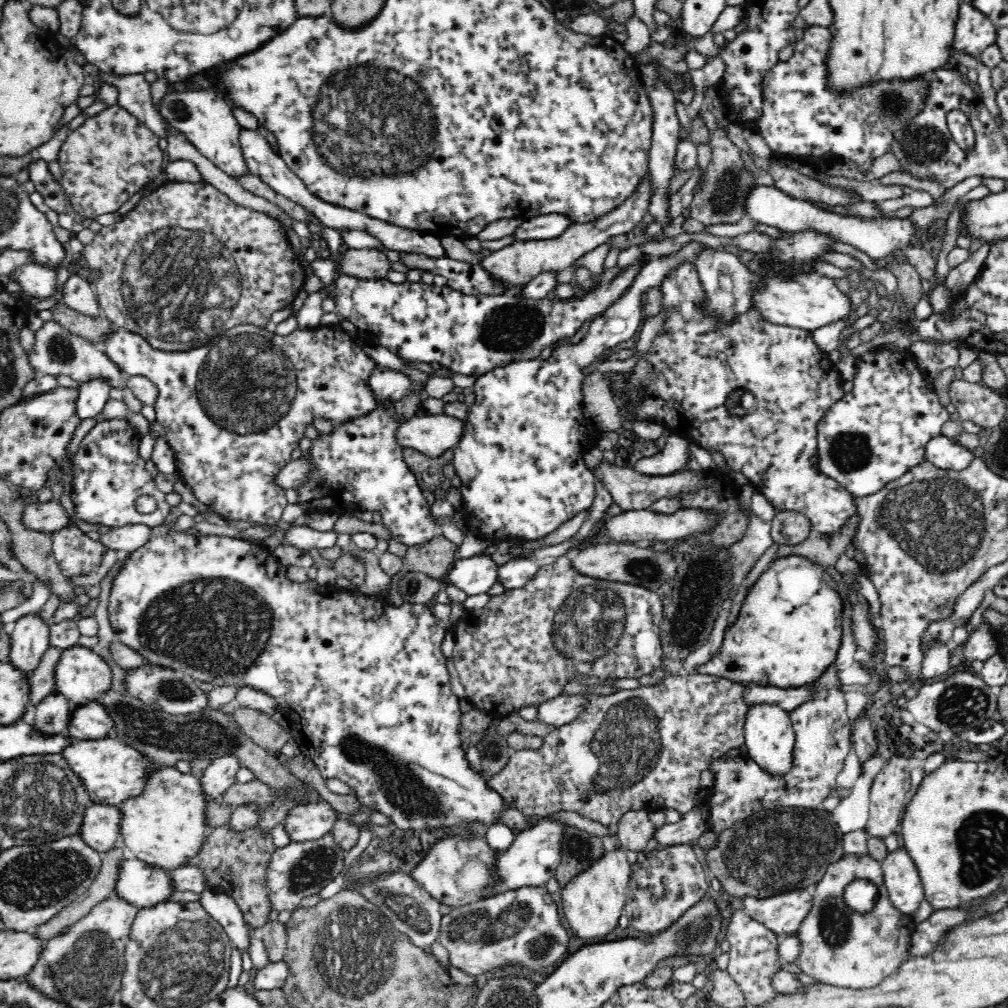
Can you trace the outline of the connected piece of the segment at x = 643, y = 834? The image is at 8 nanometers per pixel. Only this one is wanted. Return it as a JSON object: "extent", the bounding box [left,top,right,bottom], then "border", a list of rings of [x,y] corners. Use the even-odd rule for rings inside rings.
{"extent":[617,810,654,856],"border":[[[631,810],[622,815],[617,822],[617,840],[626,850],[633,850],[641,856],[646,855],[648,840],[653,837],[654,829],[648,819],[648,812]]]}

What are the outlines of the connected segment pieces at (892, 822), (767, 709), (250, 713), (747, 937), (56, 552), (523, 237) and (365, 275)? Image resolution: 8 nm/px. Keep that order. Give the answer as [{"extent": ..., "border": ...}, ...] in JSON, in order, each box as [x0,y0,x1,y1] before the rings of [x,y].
[{"extent":[865,755,913,838],"border":[[[889,755],[888,760],[881,767],[880,772],[875,777],[870,790],[869,815],[865,830],[870,837],[885,838],[896,832],[898,824],[901,822],[904,805],[906,805],[906,793],[911,789],[911,770],[913,767],[908,763],[908,759],[900,756]]]},{"extent":[744,706,795,778],"border":[[[754,706],[750,708],[744,725],[746,755],[765,770],[769,776],[784,778],[793,767],[793,750],[795,745],[795,730],[791,724],[789,713],[778,706]]]},{"extent":[231,707,292,756],"border":[[[237,707],[231,717],[247,737],[274,756],[278,756],[292,732],[292,727],[284,729],[270,716],[248,708]]]},{"extent":[726,911,780,1006],"border":[[[735,911],[730,926],[726,930],[726,939],[731,944],[727,971],[738,983],[749,1004],[758,1006],[774,998],[776,991],[770,985],[770,976],[780,968],[780,958],[777,949],[779,938],[760,922],[753,920],[743,911]]]},{"extent":[51,522,106,576],"border":[[[71,522],[51,533],[51,539],[54,558],[70,576],[90,574],[92,568],[100,565],[106,552],[106,547],[100,541],[91,540]]]},{"extent":[513,212,576,241],"border":[[[550,212],[524,222],[513,235],[517,241],[549,240],[560,237],[573,224],[576,223],[572,221],[571,216]]]},{"extent":[336,249,390,279],"border":[[[346,249],[337,255],[336,265],[342,275],[360,279],[384,279],[386,273],[390,272],[386,253],[378,249]]]}]

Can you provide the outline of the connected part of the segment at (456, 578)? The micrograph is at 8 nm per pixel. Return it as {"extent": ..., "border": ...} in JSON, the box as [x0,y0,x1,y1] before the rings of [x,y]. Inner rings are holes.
{"extent":[445,553,498,596],"border":[[[484,553],[469,558],[457,557],[447,572],[448,583],[445,586],[454,585],[466,596],[484,594],[498,582],[496,568],[496,563],[492,563]]]}

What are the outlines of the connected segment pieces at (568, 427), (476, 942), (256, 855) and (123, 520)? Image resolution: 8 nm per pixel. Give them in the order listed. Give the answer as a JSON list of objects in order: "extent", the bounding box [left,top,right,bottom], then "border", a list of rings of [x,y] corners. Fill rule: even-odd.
[{"extent":[452,240,705,541],"border":[[[694,240],[688,242],[682,246],[679,250],[664,255],[661,257],[652,258],[648,260],[644,266],[642,266],[641,271],[636,275],[635,281],[632,286],[627,290],[626,294],[618,300],[614,306],[610,306],[608,310],[604,311],[600,316],[594,318],[594,320],[589,325],[589,330],[587,331],[586,337],[579,344],[566,344],[565,346],[560,346],[552,351],[552,355],[546,359],[522,359],[520,362],[514,361],[508,366],[494,367],[494,370],[490,370],[486,374],[479,375],[474,384],[475,392],[475,402],[471,405],[471,411],[469,417],[466,419],[466,424],[464,424],[463,436],[460,440],[458,446],[453,450],[452,458],[452,474],[458,476],[461,480],[461,494],[463,505],[461,511],[464,513],[466,518],[466,523],[469,528],[474,532],[482,536],[505,536],[506,537],[519,537],[522,541],[536,540],[538,537],[546,536],[550,532],[554,532],[556,528],[560,528],[562,524],[572,520],[579,512],[586,511],[590,508],[590,505],[595,499],[595,488],[596,480],[592,471],[588,469],[588,466],[584,464],[584,452],[592,449],[599,438],[601,437],[601,431],[590,419],[584,416],[585,407],[582,402],[582,380],[584,376],[580,373],[580,370],[584,366],[588,366],[590,362],[596,362],[599,354],[602,354],[607,348],[612,348],[612,346],[617,346],[621,342],[626,342],[631,336],[634,336],[638,332],[638,328],[641,328],[642,322],[642,304],[643,295],[650,292],[650,289],[656,288],[660,289],[661,284],[664,279],[672,272],[675,271],[680,265],[685,265],[690,263],[695,264],[696,257],[699,252],[705,247],[705,244],[700,242],[695,242]]]},{"extent":[437,886,570,977],"border":[[[529,886],[452,907],[441,919],[437,940],[447,950],[450,967],[475,977],[516,962],[534,970],[550,966],[562,958],[570,936],[560,924],[558,908],[546,886]]]},{"extent":[181,824,276,927],"border":[[[226,824],[211,829],[204,838],[204,844],[196,856],[192,856],[181,866],[192,866],[200,869],[206,877],[207,886],[211,891],[231,896],[246,923],[252,927],[265,926],[270,914],[270,899],[266,889],[266,864],[270,854],[276,850],[270,833],[260,833],[256,827],[245,831],[232,831]]]},{"extent":[70,419,170,529],"border":[[[104,419],[88,431],[80,448],[71,457],[72,478],[70,496],[76,516],[88,524],[100,524],[110,529],[127,524],[144,524],[150,528],[160,526],[170,513],[164,492],[160,491],[154,479],[146,471],[144,460],[138,455],[142,436],[126,419]],[[148,494],[157,500],[157,509],[142,515],[134,509],[138,496]]]}]

